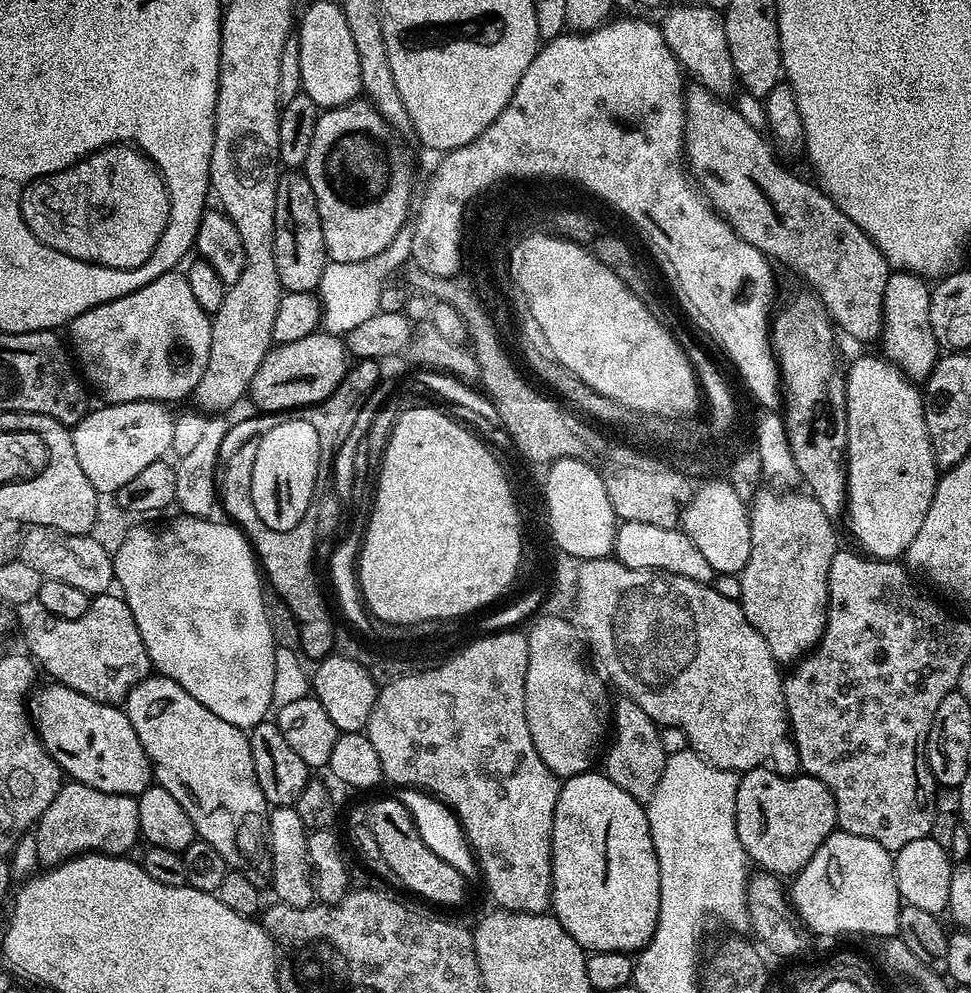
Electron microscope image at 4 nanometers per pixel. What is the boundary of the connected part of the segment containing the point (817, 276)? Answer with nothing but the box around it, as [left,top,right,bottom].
[684,86,890,341]

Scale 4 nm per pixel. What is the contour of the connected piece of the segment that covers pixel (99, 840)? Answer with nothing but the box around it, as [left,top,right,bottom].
[34,783,141,866]

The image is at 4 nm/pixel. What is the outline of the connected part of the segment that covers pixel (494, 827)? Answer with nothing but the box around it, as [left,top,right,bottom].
[366,630,561,912]

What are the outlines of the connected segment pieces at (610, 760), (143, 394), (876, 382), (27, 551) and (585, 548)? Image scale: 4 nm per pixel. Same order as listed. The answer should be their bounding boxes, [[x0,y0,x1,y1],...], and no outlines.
[[602,698,666,802],[66,271,212,404],[844,355,938,561],[18,524,113,598],[548,461,618,562]]

